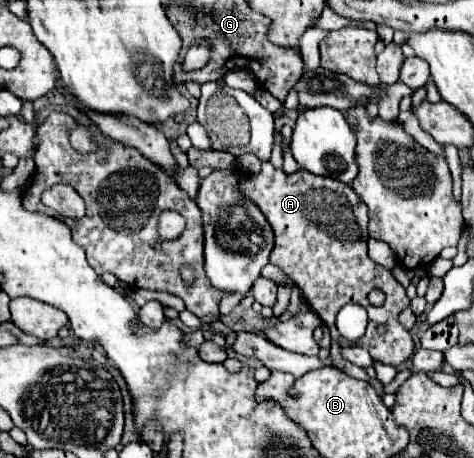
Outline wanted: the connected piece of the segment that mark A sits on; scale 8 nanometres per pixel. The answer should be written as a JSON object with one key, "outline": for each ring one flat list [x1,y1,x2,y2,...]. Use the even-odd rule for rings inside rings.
{"outline":[[267,162,263,164,261,174,245,174,239,190,261,208,273,226,275,248,271,252,271,264,279,266,301,288,305,302,329,326,331,336,339,342,339,346,347,346,349,340,341,338,337,332,335,316,341,306,353,302,369,312,367,332,353,344,365,348,373,360,391,366,399,366,413,356,415,344,411,334,397,320,401,310,409,306,409,298,393,274,369,258,367,206,349,184,333,178,321,178,311,172,303,172,301,168,287,176,283,170,277,170],[371,290,381,290,385,294,383,306,373,306,367,300],[377,326,385,326,385,334,379,334]]}

